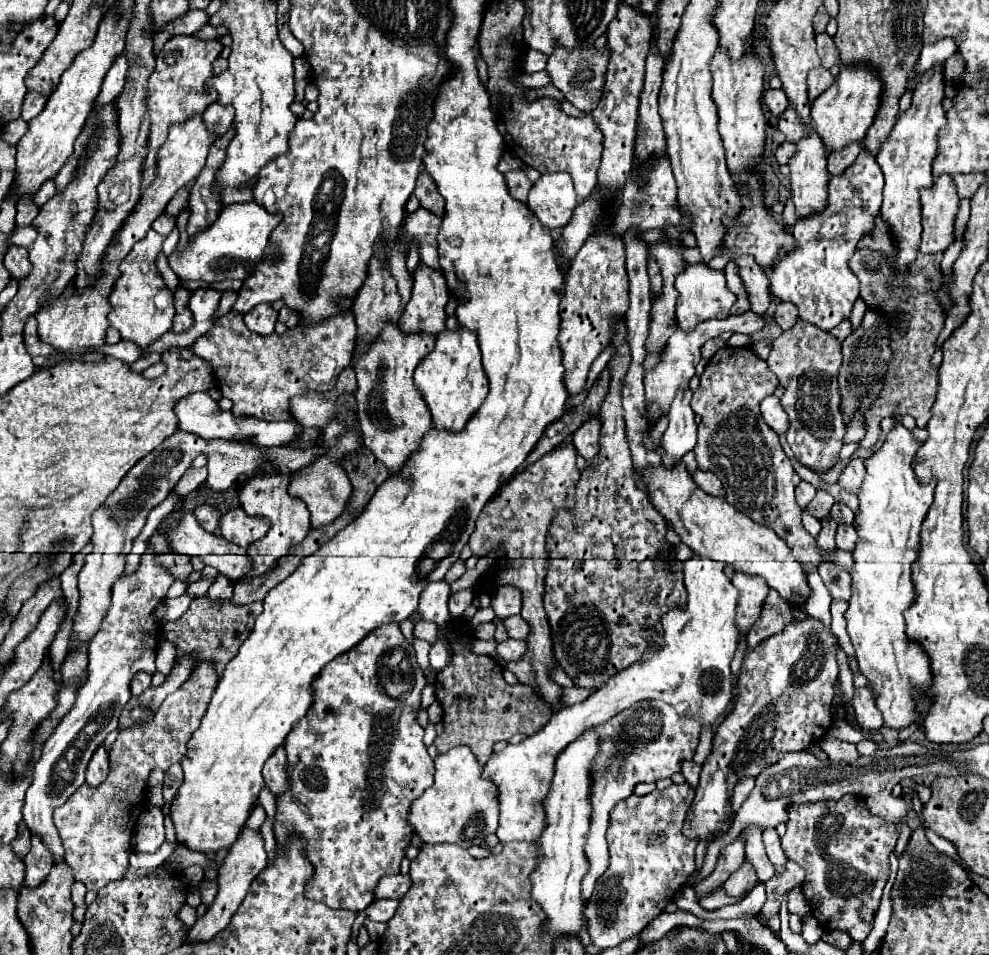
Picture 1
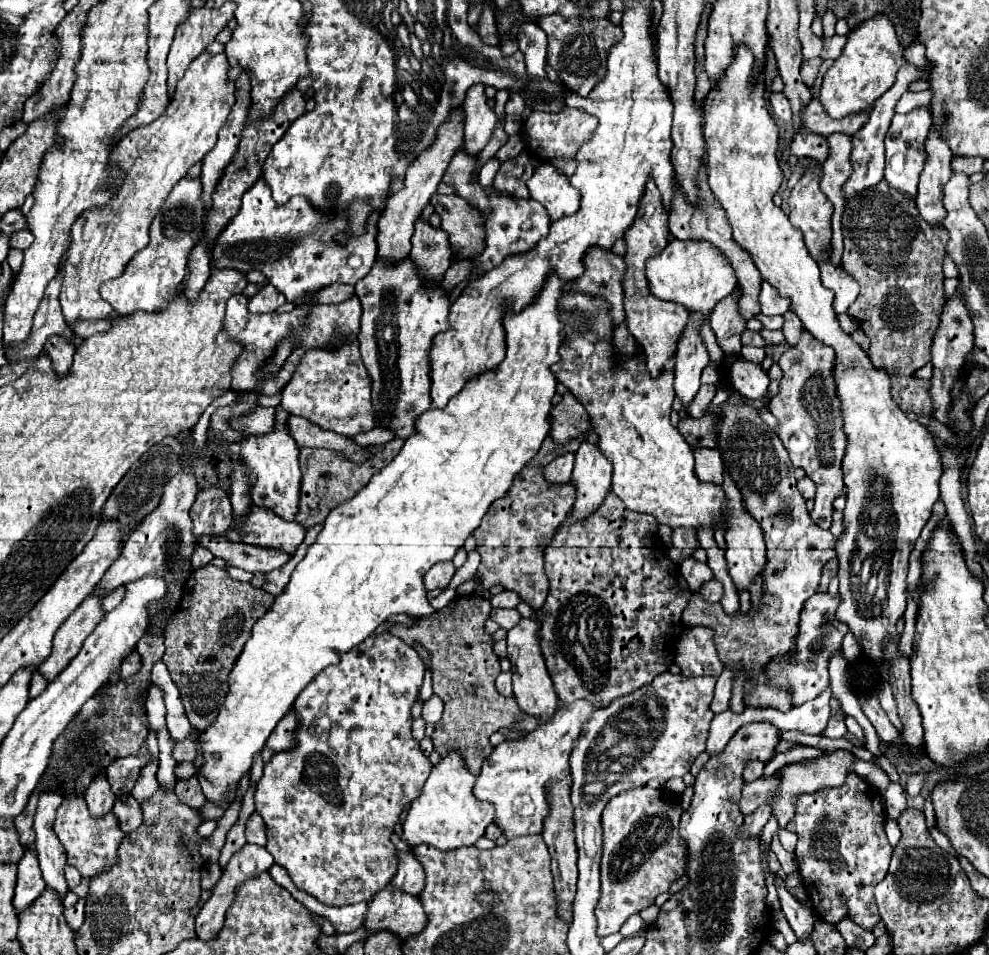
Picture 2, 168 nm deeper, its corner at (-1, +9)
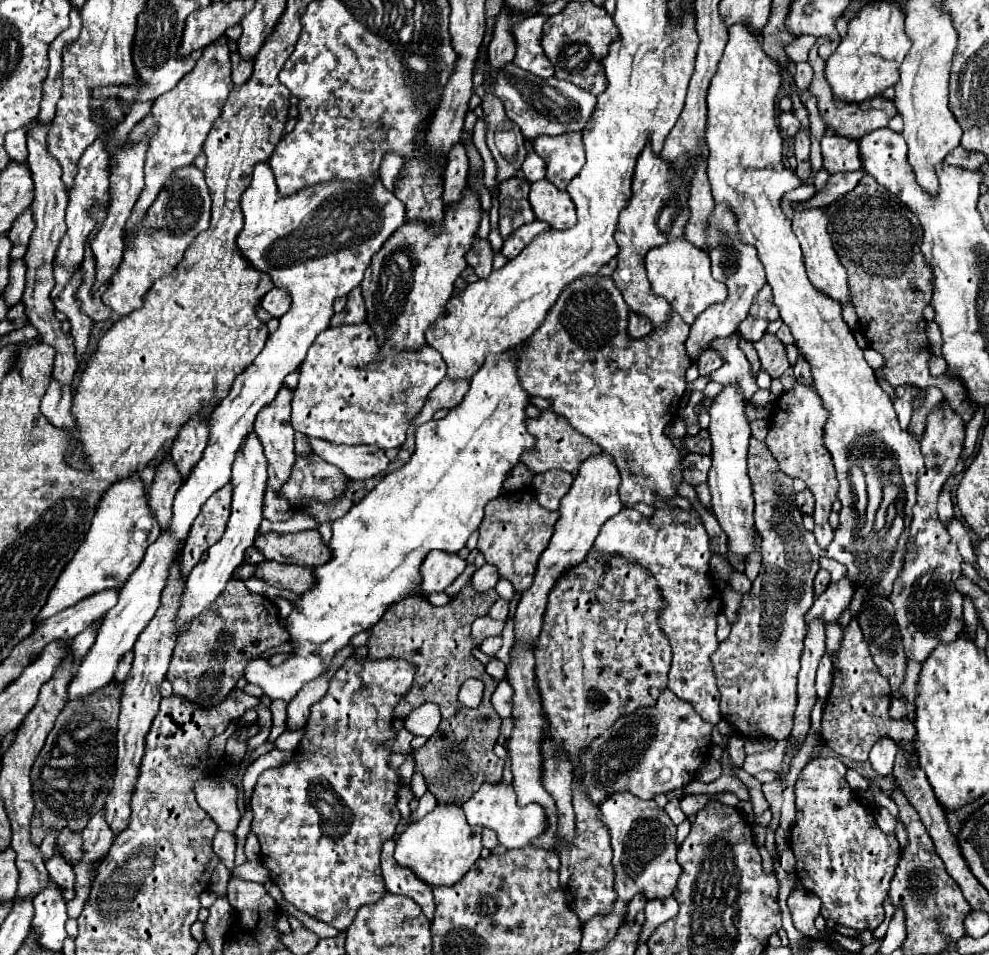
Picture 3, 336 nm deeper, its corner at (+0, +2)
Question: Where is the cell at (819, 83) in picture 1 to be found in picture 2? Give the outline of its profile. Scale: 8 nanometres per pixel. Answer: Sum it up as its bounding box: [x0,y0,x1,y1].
[801,58,821,88]

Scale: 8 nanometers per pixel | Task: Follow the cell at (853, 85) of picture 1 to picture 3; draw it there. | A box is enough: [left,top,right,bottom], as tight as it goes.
[826,1,910,103]

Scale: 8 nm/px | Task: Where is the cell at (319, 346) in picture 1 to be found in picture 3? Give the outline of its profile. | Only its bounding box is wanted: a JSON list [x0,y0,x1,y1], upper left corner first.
[330,287,366,327]

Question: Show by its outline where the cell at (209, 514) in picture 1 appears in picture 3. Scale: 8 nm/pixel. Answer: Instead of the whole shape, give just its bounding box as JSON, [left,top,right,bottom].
[182,485,230,579]

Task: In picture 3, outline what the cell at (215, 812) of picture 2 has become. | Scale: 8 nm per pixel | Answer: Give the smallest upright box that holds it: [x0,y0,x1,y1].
[194,777,240,831]

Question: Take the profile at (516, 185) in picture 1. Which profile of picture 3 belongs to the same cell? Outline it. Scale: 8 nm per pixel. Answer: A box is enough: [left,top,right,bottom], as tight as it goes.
[498,177,534,239]

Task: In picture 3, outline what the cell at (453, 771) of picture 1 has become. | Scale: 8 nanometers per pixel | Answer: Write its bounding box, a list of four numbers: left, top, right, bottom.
[394,803,482,885]

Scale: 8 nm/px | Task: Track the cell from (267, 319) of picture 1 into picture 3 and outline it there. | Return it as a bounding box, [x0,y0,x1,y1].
[262,289,290,317]

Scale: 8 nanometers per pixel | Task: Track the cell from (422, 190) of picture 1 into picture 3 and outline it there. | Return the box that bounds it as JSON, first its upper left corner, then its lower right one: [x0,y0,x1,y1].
[466,237,494,279]

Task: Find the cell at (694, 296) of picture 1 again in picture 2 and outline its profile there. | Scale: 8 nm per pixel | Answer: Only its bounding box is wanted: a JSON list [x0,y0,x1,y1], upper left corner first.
[647,240,737,364]

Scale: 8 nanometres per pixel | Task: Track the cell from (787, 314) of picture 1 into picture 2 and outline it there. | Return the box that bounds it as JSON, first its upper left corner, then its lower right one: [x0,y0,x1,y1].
[783,312,803,346]

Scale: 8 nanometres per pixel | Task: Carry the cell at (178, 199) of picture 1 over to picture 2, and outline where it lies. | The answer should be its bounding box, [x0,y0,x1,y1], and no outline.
[101,176,205,316]

